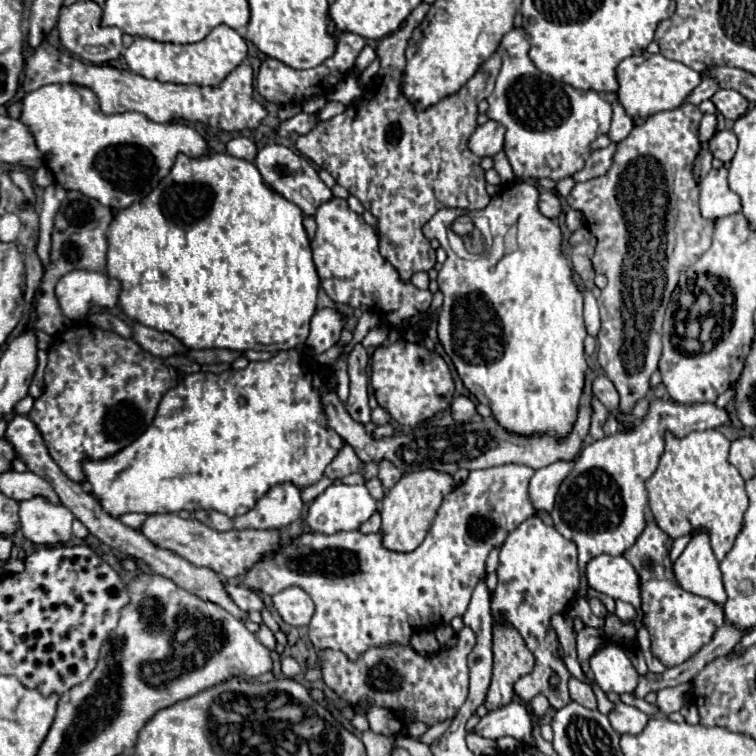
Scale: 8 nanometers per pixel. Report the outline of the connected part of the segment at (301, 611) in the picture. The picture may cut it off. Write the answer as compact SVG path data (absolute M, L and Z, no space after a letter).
M286 588L274 598L274 606L282 620L290 626L308 626L314 614L314 602L302 588Z

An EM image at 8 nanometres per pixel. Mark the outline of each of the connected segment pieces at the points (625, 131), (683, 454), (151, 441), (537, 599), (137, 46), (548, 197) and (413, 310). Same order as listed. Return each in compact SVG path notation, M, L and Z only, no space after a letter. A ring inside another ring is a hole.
M614 108L612 126L610 126L610 132L608 132L610 140L612 140L612 142L624 140L624 138L630 134L632 126L634 126L634 124L632 124L632 118L630 118L622 108Z
M718 430L690 432L684 438L666 432L664 440L666 446L660 464L646 480L648 508L652 510L654 522L670 538L692 534L700 526L710 530L712 550L718 560L724 560L742 528L742 514L748 508L744 480L738 468L728 462L730 440Z
M284 350L266 362L250 362L244 370L186 376L162 396L154 422L128 448L104 460L86 458L82 462L92 496L112 518L128 512L158 514L200 508L236 518L252 510L256 500L276 484L292 482L298 488L316 484L342 448L342 438L326 426L320 392L312 388L312 374L312 362L300 350Z
M530 516L528 520L524 520L524 524L520 524L520 528L516 528L508 534L508 540L500 548L500 566L496 572L498 572L498 586L492 594L492 612L502 614L506 618L506 622L510 622L524 636L524 642L536 660L536 668L532 670L532 674L526 674L524 678L520 678L516 682L514 690L522 702L530 702L536 694L542 692L550 700L552 708L556 708L556 710L564 708L570 702L570 694L568 694L568 686L566 686L570 672L566 670L566 666L562 662L562 648L560 648L554 628L550 626L550 616L564 614L570 600L576 598L576 594L578 594L580 570L578 570L578 560L576 560L576 544L572 544L572 540L560 536L560 532L556 532L554 526L544 524L538 516ZM552 674L556 674L560 678L556 688L552 688L552 684L550 684Z
M226 24L216 26L204 40L194 44L162 44L150 38L134 38L124 52L124 60L136 74L160 82L218 86L248 56L246 40Z
M542 190L540 192L540 212L546 218L558 218L562 214L562 204L560 204L558 194L548 192L548 190Z
M330 198L328 202L320 204L314 218L318 224L318 232L312 240L312 254L314 254L314 264L316 264L324 292L336 304L348 304L352 308L360 308L360 304L368 306L370 310L378 312L380 316L386 316L386 320L400 330L404 330L404 326L418 326L418 322L426 316L426 310L432 302L432 292L430 290L418 290L410 282L400 280L400 276L392 268L392 264L386 262L378 252L378 232L372 226L368 226L360 214L352 212L348 208L348 202L342 198Z

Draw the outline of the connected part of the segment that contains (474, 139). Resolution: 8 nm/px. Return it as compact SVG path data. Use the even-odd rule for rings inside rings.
M488 120L486 124L474 130L474 134L468 140L468 148L480 158L496 156L504 146L504 132L506 128L500 122Z

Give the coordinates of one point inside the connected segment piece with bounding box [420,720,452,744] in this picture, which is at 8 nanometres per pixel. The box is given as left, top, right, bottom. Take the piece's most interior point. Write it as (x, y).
(437, 730)

